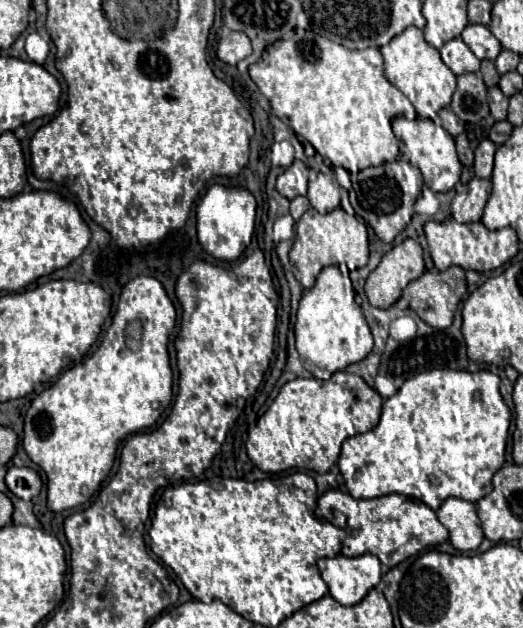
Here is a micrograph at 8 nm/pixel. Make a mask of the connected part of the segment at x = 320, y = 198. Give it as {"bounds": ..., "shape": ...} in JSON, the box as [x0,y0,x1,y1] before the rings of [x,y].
{"bounds":[308,172,340,214],"shape":[[[318,172],[308,184],[308,200],[320,214],[328,214],[340,206],[340,188],[332,176]]]}

